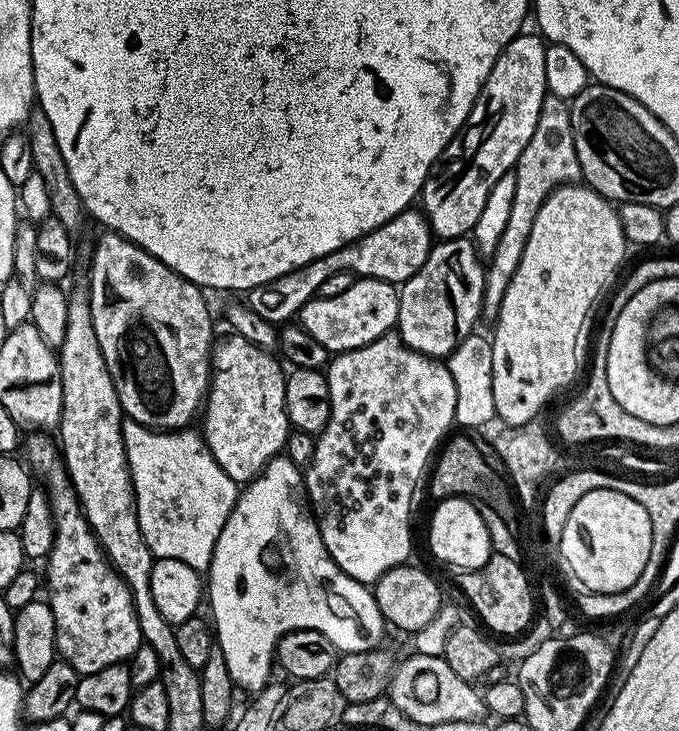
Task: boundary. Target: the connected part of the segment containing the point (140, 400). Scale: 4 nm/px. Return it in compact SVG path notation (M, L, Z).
M105 231L104 236L96 240L96 249L92 252L92 277L86 281L90 314L94 318L94 334L98 334L98 346L102 346L102 358L106 358L106 366L110 370L110 378L114 378L114 386L118 390L120 405L124 408L127 419L138 422L142 426L161 432L175 432L189 427L192 419L197 419L203 409L208 394L208 382L212 379L212 316L208 313L208 304L204 301L205 293L197 285L192 284L184 276L179 276L170 266L154 258L144 248L140 248L125 236L116 232Z

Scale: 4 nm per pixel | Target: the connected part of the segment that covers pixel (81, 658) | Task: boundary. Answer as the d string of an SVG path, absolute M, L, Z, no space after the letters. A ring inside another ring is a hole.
M44 434L29 436L32 437L28 440L26 464L37 477L40 475L44 479L43 487L52 504L56 523L54 546L46 558L46 599L54 614L56 650L59 659L74 666L81 676L89 676L98 670L106 670L106 666L132 659L142 643L138 618L126 582L112 569L107 554L97 542L84 511L80 509L80 499L68 480L68 471L64 469L57 445L53 441L51 444Z

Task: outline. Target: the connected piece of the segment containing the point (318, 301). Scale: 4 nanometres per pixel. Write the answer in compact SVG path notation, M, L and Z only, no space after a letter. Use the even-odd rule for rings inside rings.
M356 278L350 290L342 290L342 294L334 294L333 297L316 296L306 302L304 309L298 313L298 322L314 338L318 338L322 346L326 346L329 354L349 352L395 329L399 301L397 285L387 284L385 280Z

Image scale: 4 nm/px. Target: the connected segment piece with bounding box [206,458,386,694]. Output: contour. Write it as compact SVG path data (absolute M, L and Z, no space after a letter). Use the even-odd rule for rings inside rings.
M277 458L270 461L263 473L237 495L234 510L230 514L226 526L222 526L222 534L218 534L218 542L214 546L214 554L212 555L212 566L206 573L206 600L207 603L208 600L212 603L210 620L214 625L214 640L226 658L226 670L230 670L233 685L237 689L245 688L248 694L255 694L269 684L271 676L268 675L271 674L272 668L274 669L276 644L288 632L313 628L318 630L318 634L326 634L326 638L330 638L330 642L336 647L337 653L343 654L346 652L368 652L372 648L381 647L383 640L380 639L384 636L384 628L386 629L385 618L378 610L378 602L370 591L369 585L359 584L357 580L350 578L330 558L330 554L322 542L320 528L316 525L316 518L312 514L301 469L287 458Z

